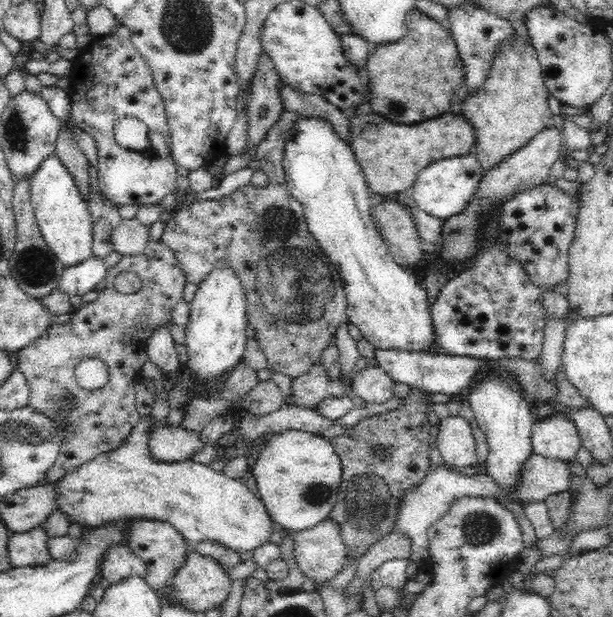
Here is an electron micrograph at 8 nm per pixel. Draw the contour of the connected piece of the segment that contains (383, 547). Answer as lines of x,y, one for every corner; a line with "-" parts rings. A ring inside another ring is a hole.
394,533
379,539
374,545
367,549
366,555
362,555
356,572
343,589
344,597
354,597
362,594
363,580
382,563
389,559
404,559
411,557
411,542
405,535

